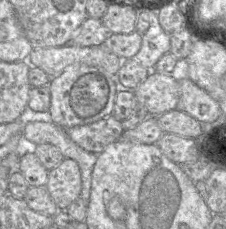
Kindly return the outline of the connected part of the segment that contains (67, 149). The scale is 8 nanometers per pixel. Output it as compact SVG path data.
M52 122L27 123L23 129L22 136L28 142L36 145L54 145L60 150L64 159L72 159L77 162L82 180L80 198L87 205L90 198L92 171L97 161L98 154L88 152L78 146L71 140L64 129Z

